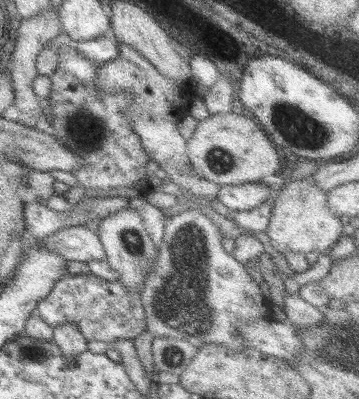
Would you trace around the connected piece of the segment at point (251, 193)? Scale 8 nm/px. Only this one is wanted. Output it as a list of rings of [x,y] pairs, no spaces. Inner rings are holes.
[[[256,182],[238,184],[234,186],[220,186],[215,198],[218,199],[218,201],[220,201],[220,203],[222,203],[229,212],[248,211],[253,207],[259,206],[260,203],[267,200],[270,195],[273,195],[273,192],[266,186],[267,184],[256,184]]]

